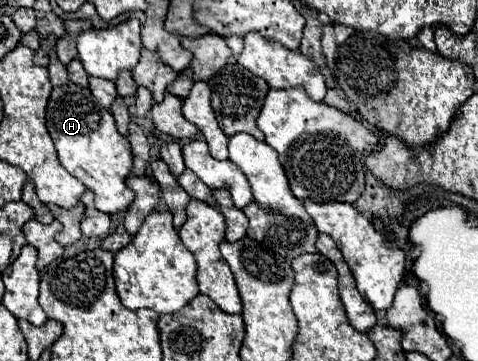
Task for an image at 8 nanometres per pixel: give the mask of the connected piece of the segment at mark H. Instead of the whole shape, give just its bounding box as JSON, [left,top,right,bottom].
[47,83,135,215]

